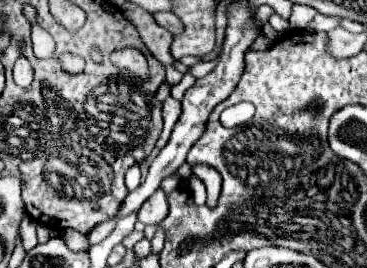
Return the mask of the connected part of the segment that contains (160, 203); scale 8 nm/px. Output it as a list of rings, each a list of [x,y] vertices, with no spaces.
[[[159,188],[141,208],[139,208],[139,220],[143,224],[161,224],[161,220],[167,216],[169,204],[165,192]]]

